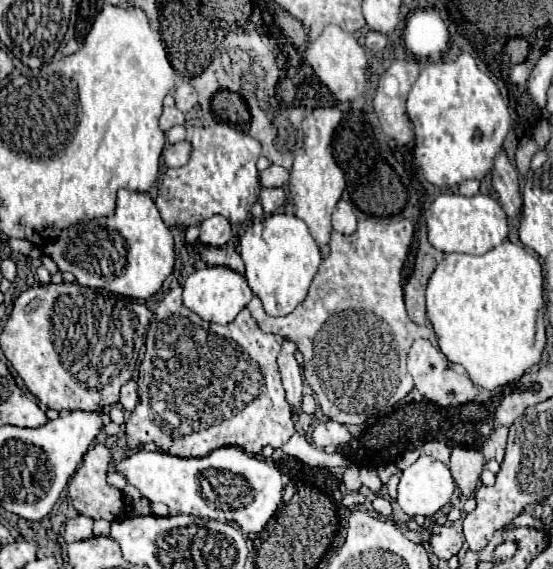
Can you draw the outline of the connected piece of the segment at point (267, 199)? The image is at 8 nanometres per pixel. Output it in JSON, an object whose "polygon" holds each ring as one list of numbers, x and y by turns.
{"polygon":[[262,189,260,203,264,207,264,215,272,215,276,209,284,205,284,189]]}

